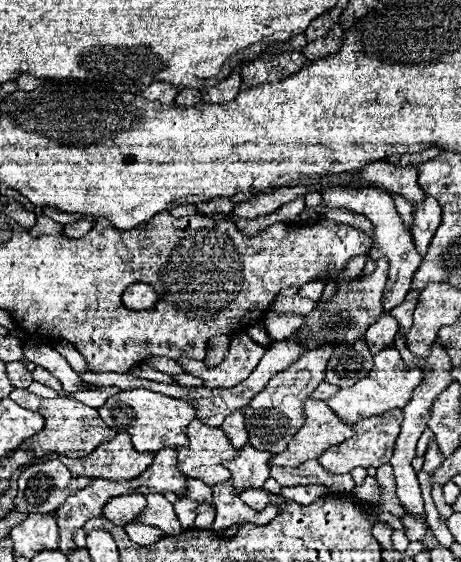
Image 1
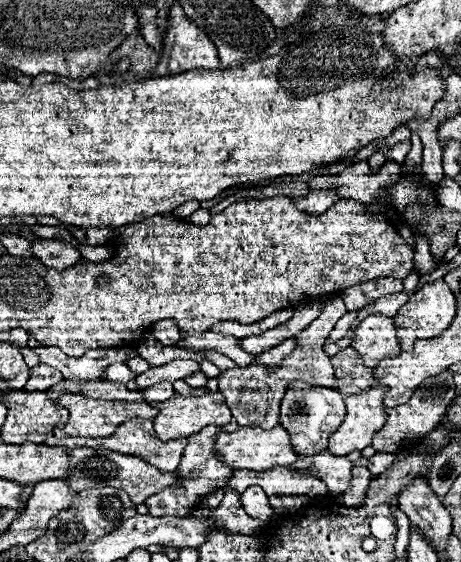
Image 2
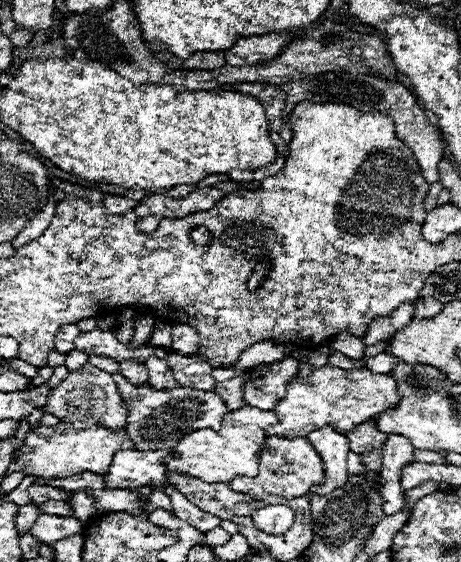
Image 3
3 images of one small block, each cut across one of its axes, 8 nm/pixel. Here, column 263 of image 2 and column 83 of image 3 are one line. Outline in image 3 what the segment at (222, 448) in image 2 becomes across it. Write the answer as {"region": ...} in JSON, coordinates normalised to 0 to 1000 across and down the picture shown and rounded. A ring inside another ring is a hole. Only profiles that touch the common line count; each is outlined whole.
{"region":[[[130,751],[121,758],[82,758],[78,765],[61,769],[52,794],[35,804],[35,826],[26,826],[17,840],[52,840],[56,847],[69,843],[95,851],[143,851],[174,840],[230,847],[247,808],[269,797],[291,797],[291,786],[269,769],[247,769],[221,758],[204,758],[191,765],[165,765],[143,751]]]}

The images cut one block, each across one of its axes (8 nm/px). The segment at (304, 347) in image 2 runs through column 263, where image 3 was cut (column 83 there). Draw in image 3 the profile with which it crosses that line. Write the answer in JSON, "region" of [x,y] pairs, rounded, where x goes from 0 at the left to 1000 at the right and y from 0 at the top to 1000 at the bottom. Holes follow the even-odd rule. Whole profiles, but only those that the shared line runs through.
{"region":[[[184,648],[143,669],[143,676],[108,694],[104,722],[95,726],[100,737],[121,740],[130,751],[148,751],[161,762],[195,762],[195,758],[230,758],[243,765],[265,765],[278,754],[278,722],[256,698],[243,669],[217,662],[200,648]]]}

